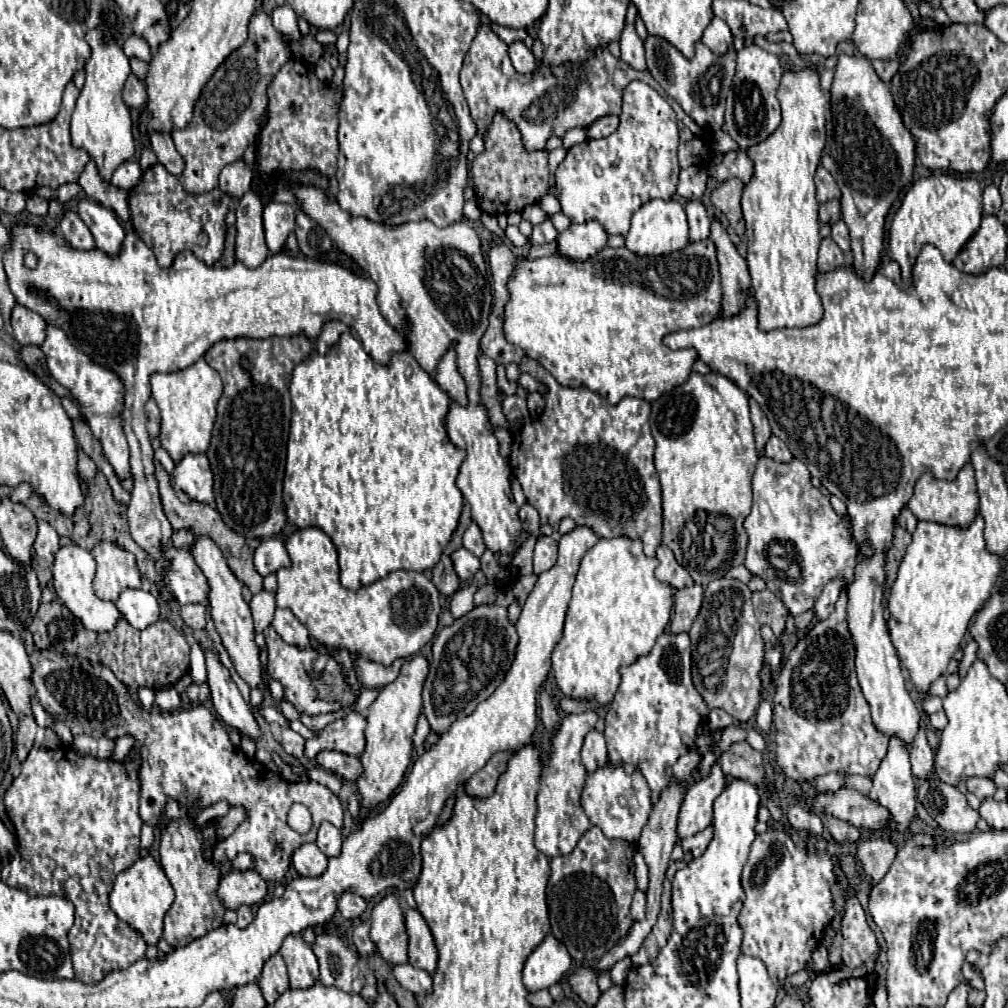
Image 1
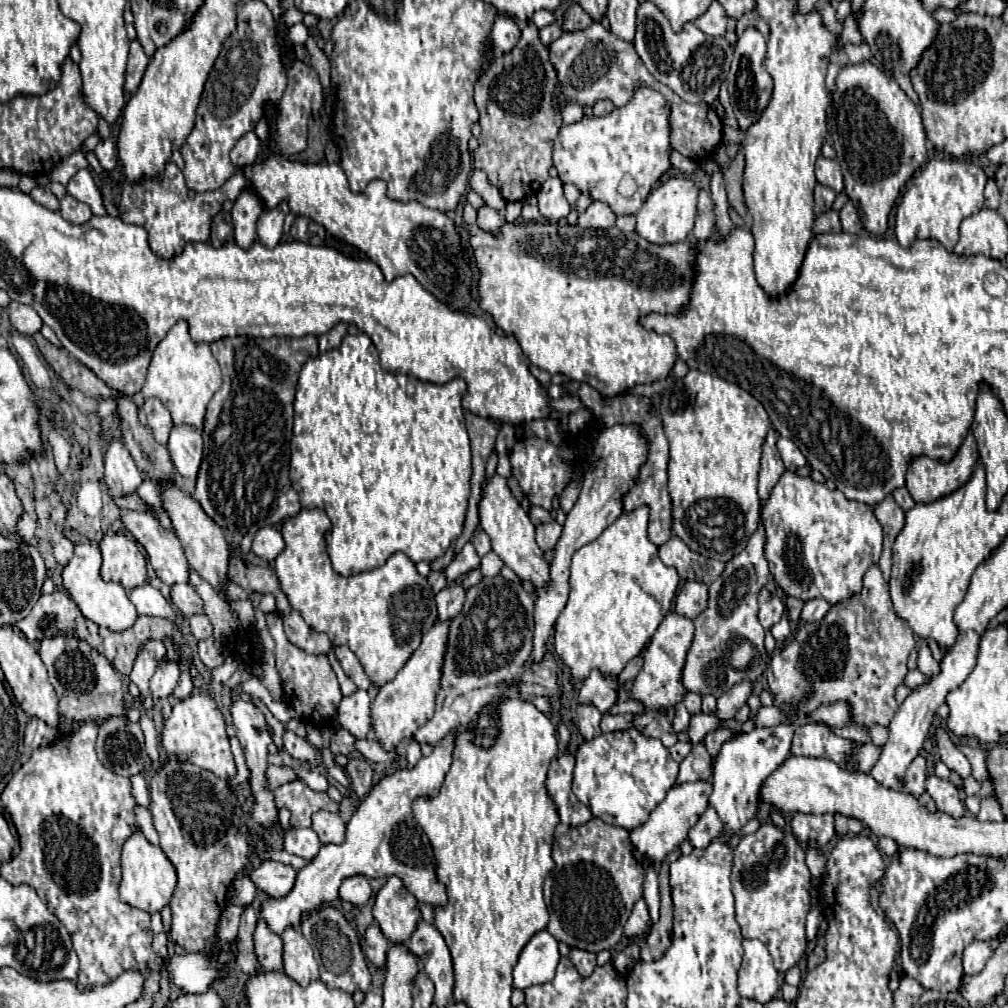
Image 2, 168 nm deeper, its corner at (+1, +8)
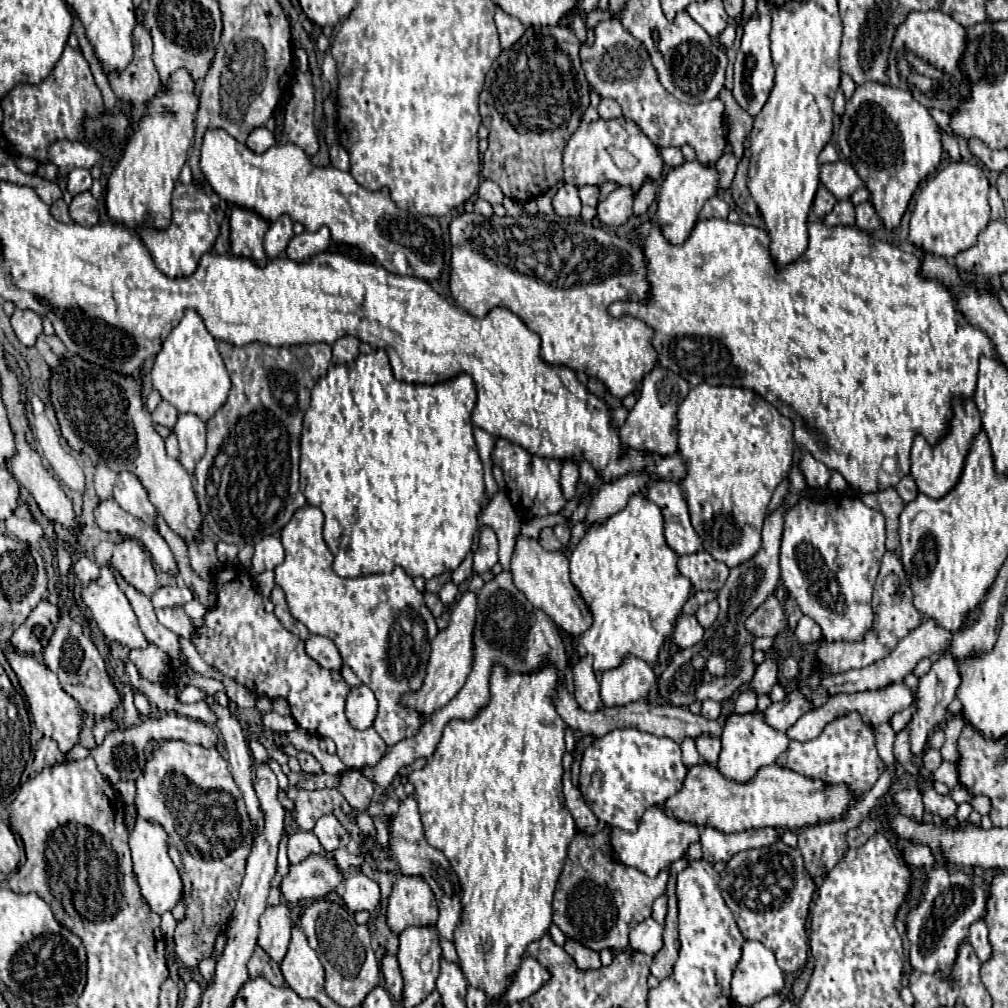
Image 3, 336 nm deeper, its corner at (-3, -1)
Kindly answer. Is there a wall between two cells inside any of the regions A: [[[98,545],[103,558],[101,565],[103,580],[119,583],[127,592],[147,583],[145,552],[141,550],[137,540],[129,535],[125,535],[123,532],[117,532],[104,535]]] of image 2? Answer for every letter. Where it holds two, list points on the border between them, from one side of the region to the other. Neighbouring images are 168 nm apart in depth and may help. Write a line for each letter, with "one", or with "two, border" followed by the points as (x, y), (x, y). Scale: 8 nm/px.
A: one

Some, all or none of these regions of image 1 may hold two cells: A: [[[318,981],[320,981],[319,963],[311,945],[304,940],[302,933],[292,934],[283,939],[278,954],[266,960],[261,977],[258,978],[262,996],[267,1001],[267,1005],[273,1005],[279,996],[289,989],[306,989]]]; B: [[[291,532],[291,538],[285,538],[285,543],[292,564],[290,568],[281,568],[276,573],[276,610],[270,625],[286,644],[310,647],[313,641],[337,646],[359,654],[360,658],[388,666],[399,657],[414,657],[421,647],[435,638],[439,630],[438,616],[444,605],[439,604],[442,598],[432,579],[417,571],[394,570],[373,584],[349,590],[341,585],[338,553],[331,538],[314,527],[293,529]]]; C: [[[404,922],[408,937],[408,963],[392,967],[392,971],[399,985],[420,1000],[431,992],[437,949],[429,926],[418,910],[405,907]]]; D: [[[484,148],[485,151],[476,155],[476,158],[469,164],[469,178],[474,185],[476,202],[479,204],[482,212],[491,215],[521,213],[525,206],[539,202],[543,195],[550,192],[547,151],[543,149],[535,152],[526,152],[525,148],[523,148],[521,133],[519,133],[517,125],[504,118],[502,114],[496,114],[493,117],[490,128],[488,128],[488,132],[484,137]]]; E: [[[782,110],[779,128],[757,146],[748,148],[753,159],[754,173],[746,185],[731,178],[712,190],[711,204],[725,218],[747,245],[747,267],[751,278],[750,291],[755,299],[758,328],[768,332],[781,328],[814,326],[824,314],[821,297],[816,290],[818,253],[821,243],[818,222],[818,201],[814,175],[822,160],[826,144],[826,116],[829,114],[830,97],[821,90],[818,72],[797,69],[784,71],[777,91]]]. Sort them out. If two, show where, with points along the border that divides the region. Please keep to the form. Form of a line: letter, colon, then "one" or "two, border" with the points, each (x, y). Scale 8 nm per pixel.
A: two, border (278, 952), (285, 964), (290, 988)
B: two, border (276, 607), (287, 608), (306, 629), (311, 641)
C: two, border (407, 963), (424, 969), (431, 975)
D: one
E: two, border (744, 185), (739, 202), (745, 226), (744, 237)

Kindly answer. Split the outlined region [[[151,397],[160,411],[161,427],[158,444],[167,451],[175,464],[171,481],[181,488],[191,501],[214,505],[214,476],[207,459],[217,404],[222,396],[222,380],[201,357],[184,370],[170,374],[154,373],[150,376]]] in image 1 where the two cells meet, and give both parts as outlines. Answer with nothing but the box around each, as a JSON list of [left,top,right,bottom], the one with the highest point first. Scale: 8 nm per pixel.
[[150,357,222,461],[171,453,214,505]]

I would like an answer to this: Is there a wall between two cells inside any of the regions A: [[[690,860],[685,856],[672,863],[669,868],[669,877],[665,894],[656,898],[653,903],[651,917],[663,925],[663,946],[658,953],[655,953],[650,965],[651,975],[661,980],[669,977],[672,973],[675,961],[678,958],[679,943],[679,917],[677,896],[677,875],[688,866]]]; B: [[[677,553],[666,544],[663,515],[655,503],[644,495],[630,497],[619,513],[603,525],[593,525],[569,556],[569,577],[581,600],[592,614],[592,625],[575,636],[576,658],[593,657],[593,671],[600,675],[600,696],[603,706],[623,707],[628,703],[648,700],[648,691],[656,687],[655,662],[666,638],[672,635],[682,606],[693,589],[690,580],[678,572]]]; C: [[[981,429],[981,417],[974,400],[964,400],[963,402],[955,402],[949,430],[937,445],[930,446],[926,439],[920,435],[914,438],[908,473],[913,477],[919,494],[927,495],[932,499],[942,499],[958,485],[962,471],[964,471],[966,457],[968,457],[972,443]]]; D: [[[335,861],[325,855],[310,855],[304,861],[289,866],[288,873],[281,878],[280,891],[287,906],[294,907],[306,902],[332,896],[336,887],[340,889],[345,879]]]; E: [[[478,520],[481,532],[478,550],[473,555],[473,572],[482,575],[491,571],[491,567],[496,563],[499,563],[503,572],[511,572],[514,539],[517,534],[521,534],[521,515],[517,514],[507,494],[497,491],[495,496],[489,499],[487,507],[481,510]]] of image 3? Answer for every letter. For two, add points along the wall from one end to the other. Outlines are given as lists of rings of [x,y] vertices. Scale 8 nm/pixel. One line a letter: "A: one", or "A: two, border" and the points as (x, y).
A: two, border (665, 893), (666, 914), (663, 924)
B: two, border (653, 665), (635, 655), (627, 655), (618, 667), (605, 670), (600, 675)
C: one
D: one
E: two, border (481, 526), (489, 526), (495, 534), (499, 562)

